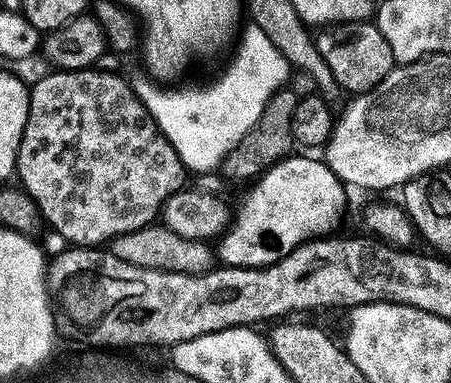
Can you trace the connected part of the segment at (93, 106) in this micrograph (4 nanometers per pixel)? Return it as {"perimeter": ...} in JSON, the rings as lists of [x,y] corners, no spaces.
{"perimeter":[[[90,69],[87,71],[58,71],[54,70],[48,75],[44,75],[38,83],[32,84],[30,94],[29,120],[23,133],[22,147],[18,153],[18,163],[16,178],[21,178],[20,186],[26,195],[33,200],[41,218],[46,224],[49,223],[66,239],[67,244],[74,248],[104,248],[112,244],[113,240],[123,237],[127,233],[135,233],[144,227],[152,227],[158,222],[162,207],[171,196],[186,186],[185,178],[187,172],[181,158],[172,147],[165,136],[157,128],[156,123],[149,117],[141,100],[137,98],[136,90],[125,79],[120,79],[117,75],[112,75],[109,71],[102,69]]]}

